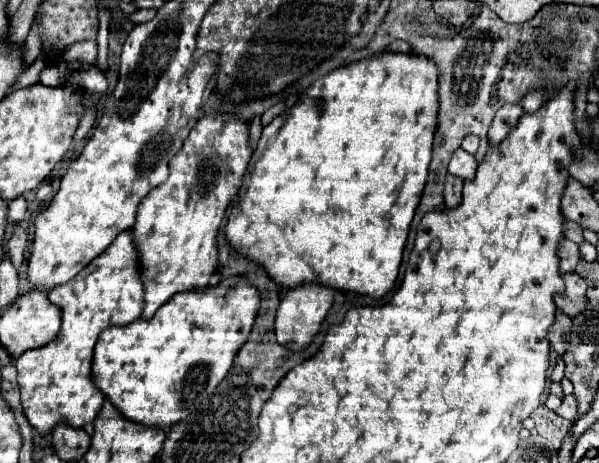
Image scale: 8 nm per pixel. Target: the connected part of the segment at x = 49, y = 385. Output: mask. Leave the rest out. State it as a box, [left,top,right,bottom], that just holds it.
[16,229,144,433]

